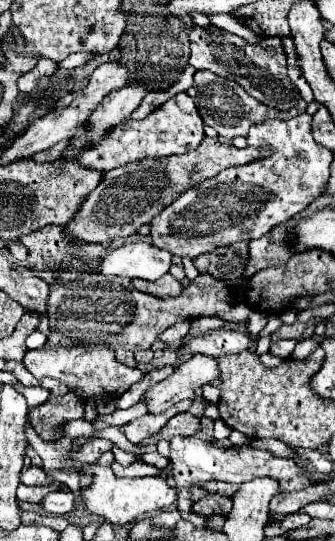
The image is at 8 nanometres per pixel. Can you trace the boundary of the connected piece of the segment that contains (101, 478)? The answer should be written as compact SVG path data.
M85 465L83 471L93 479L93 483L85 489L83 499L91 513L105 517L113 525L127 525L147 511L163 511L175 505L179 491L175 487L167 487L165 479L161 477L141 477L141 479L121 479L115 477L109 467L99 465Z

